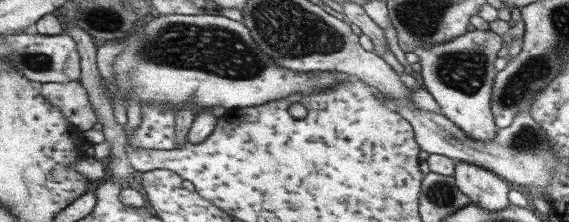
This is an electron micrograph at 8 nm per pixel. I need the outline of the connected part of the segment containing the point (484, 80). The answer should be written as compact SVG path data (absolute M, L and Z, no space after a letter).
M475 29L441 44L430 44L426 47L421 45L408 50L419 56L423 87L441 105L442 115L450 118L467 135L478 141L494 139L499 130L491 114L491 88L493 78L497 75L493 62L499 58L501 48L501 35L490 30Z

